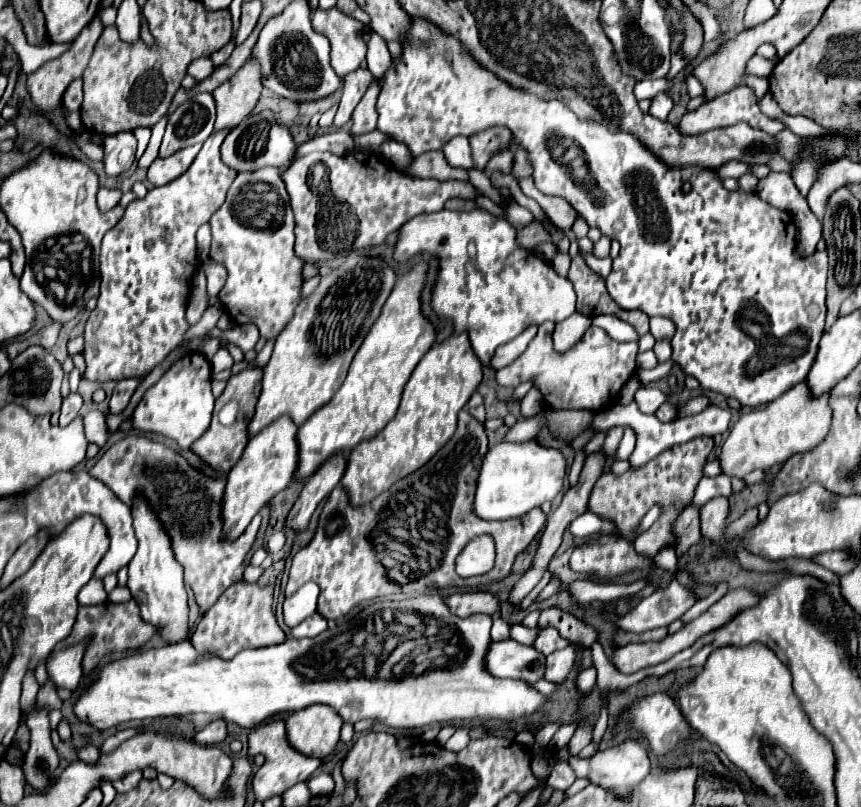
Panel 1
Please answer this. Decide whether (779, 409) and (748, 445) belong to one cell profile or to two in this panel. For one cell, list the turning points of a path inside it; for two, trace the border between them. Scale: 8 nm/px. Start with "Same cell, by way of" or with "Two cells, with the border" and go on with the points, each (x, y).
Same cell, by way of (758, 453)

